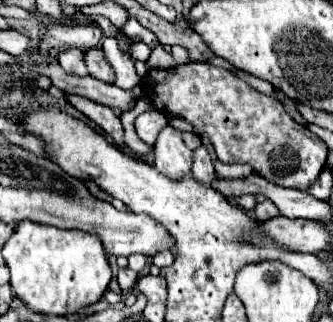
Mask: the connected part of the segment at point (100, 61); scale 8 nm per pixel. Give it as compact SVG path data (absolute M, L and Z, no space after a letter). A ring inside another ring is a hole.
M90 48L84 52L84 62L88 66L90 76L104 80L104 82L114 82L114 70L106 64L102 50L100 48Z

